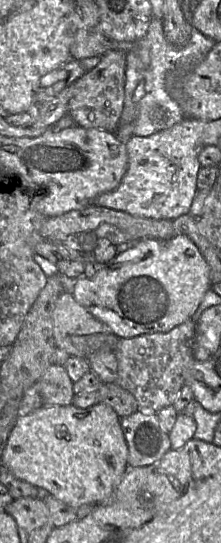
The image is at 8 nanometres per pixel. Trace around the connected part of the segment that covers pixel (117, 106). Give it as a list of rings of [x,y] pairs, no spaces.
[[[110,50],[101,57],[94,69],[87,71],[68,88],[72,88],[68,115],[73,118],[76,126],[116,132],[124,108],[125,84],[126,53]]]

